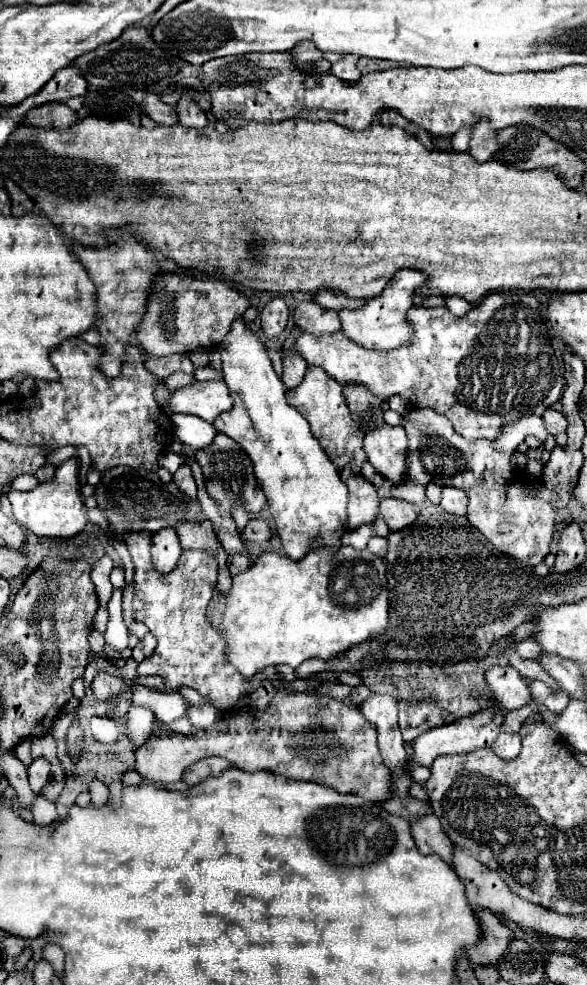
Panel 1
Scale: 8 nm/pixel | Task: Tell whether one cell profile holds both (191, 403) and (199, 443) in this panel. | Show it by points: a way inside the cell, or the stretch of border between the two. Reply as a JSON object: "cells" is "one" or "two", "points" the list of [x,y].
{"cells":"two","points":[[171,413],[194,415],[198,418],[203,419],[203,421],[213,424]]}

